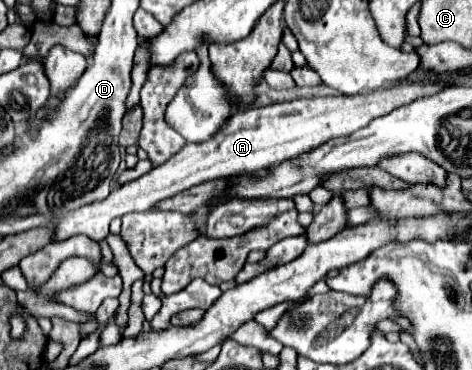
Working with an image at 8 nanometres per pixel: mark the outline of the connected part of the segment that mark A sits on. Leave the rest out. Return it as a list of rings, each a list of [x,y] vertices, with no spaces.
[[[410,79],[410,81],[402,81],[396,87],[378,89],[374,93],[364,93],[364,95],[294,99],[288,103],[236,111],[220,125],[220,129],[210,141],[186,145],[180,153],[176,153],[166,163],[154,167],[150,173],[114,189],[104,201],[90,203],[82,209],[66,213],[60,219],[54,219],[52,221],[56,229],[54,241],[68,239],[78,233],[84,233],[94,241],[104,241],[108,235],[108,225],[114,217],[124,217],[130,211],[148,211],[154,203],[174,197],[194,185],[202,185],[202,181],[222,179],[240,173],[254,173],[270,165],[276,165],[280,161],[286,161],[290,157],[298,157],[330,139],[348,137],[350,133],[366,127],[372,119],[382,117],[400,105],[408,105],[418,97],[434,95],[438,91],[440,87],[430,81],[420,83],[416,79]]]

